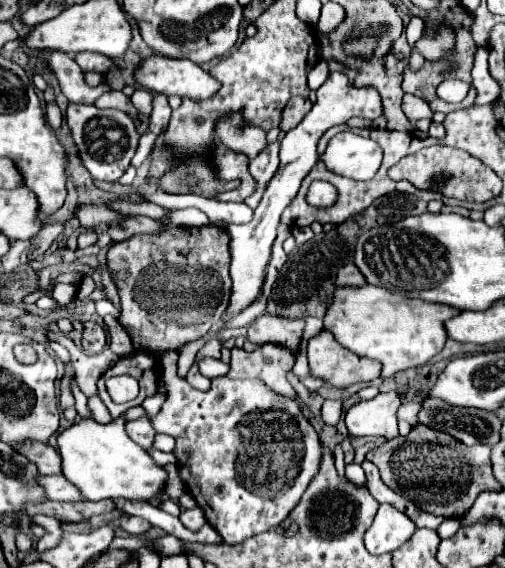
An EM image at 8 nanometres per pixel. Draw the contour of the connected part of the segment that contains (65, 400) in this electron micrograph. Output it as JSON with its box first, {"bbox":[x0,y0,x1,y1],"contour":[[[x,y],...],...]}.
{"bbox":[60,374,74,409],"contour":[[[66,374],[62,380],[62,386],[60,386],[60,407],[66,409],[72,406],[74,406],[74,396],[70,392],[70,378]]]}

